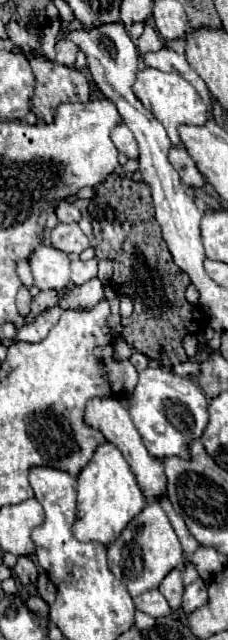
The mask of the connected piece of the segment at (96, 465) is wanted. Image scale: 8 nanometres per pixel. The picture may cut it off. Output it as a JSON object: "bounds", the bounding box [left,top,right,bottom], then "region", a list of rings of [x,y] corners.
{"bounds":[74,442,144,544],"region":[[[104,442],[96,448],[92,460],[78,474],[78,514],[82,518],[78,518],[74,524],[74,536],[80,542],[110,544],[114,538],[118,538],[130,518],[142,512],[144,504],[144,492],[130,464],[112,442]]]}

